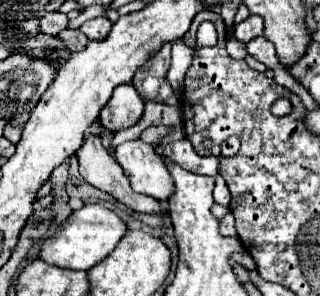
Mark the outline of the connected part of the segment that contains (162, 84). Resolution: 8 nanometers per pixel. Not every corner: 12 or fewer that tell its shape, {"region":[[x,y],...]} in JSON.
{"region":[[171,44],[137,70],[133,86],[145,100],[173,96],[167,80]]}

